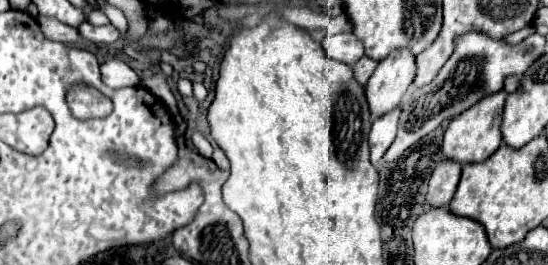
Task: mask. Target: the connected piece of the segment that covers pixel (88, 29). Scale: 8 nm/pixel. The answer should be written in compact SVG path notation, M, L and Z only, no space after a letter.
M84 22L82 26L78 26L78 32L82 34L82 38L86 40L92 40L92 42L102 42L102 44L112 44L116 38L118 38L118 30L108 24L108 26L92 26L88 22Z

